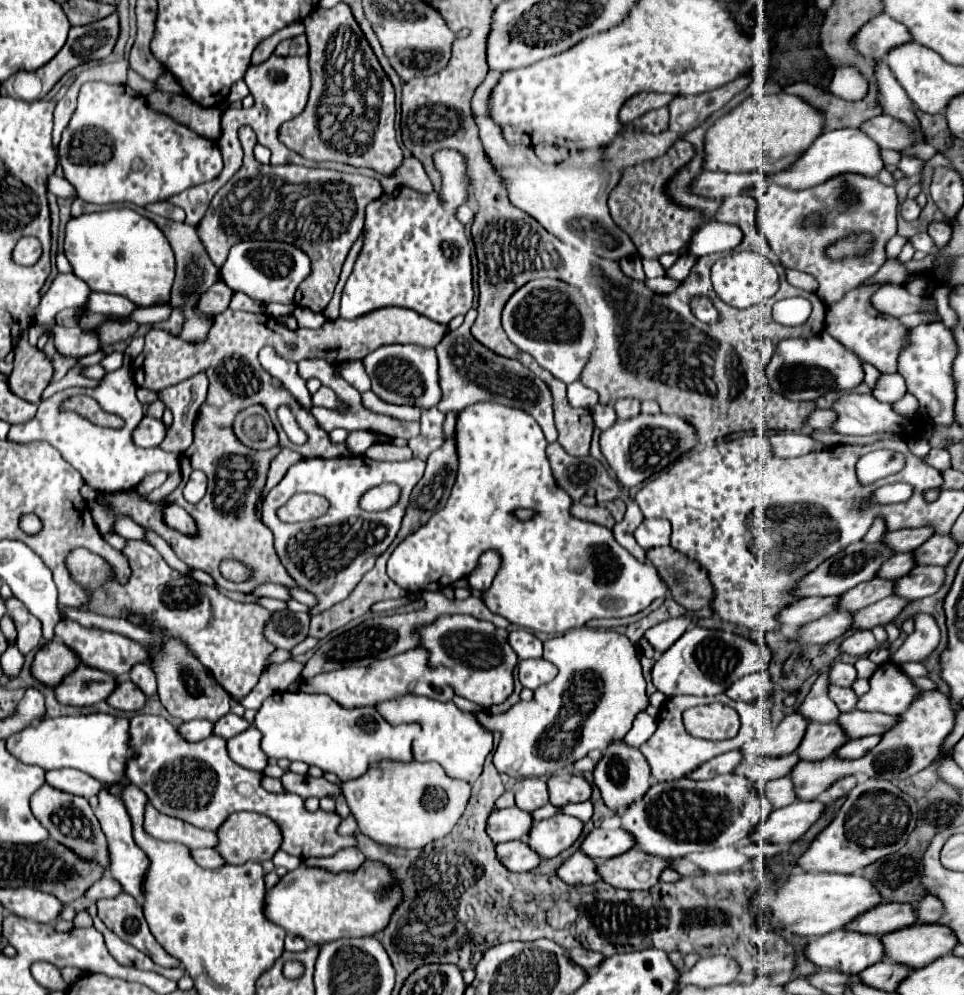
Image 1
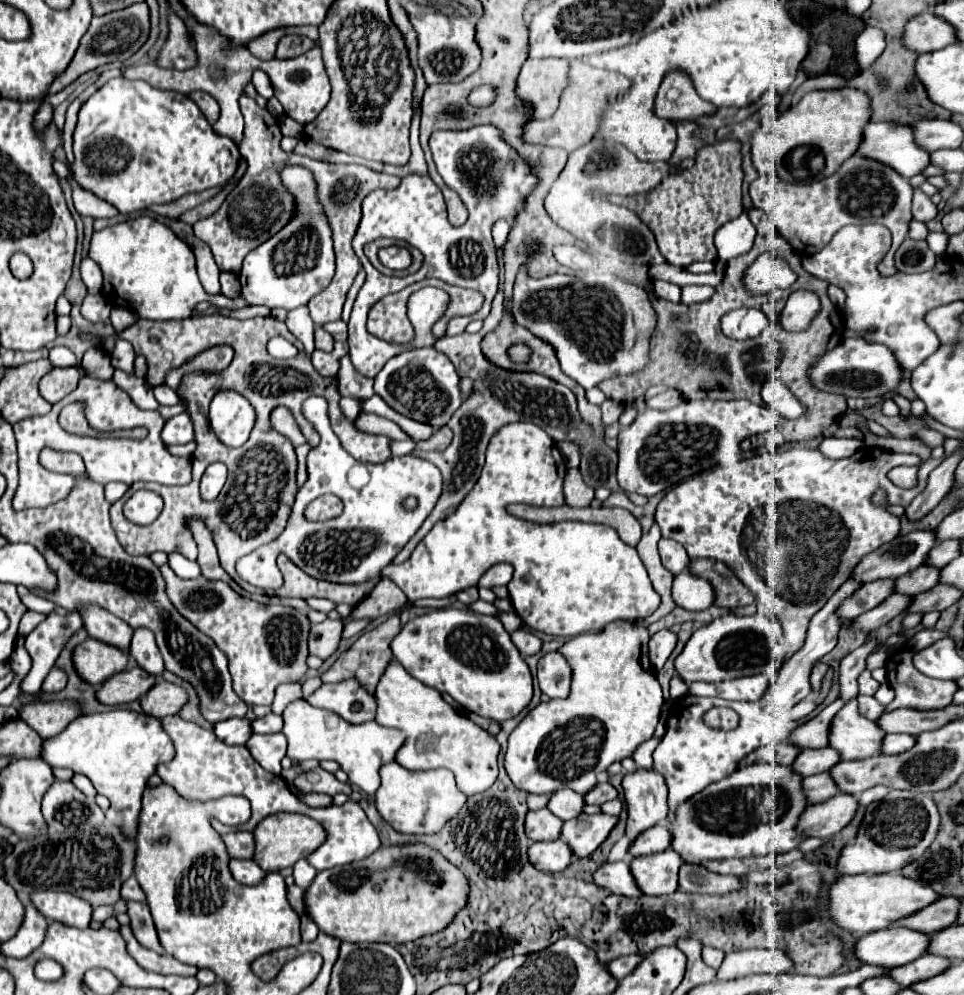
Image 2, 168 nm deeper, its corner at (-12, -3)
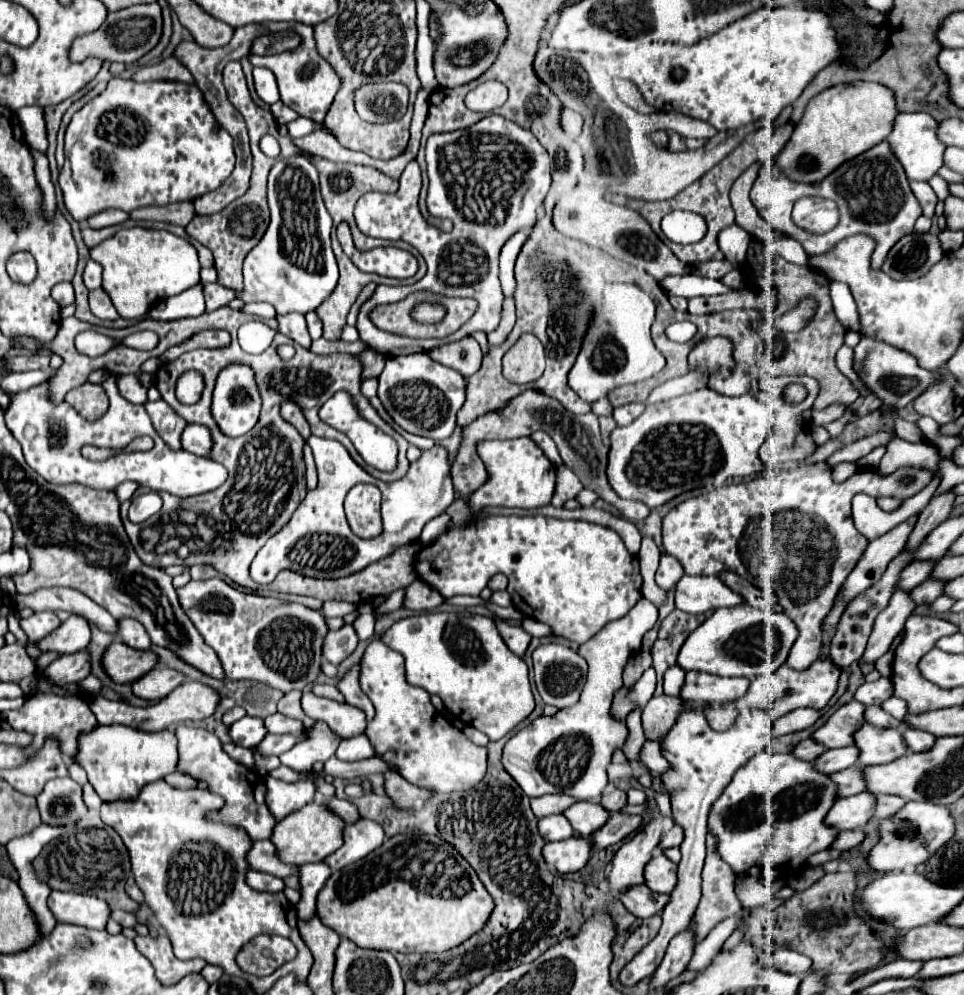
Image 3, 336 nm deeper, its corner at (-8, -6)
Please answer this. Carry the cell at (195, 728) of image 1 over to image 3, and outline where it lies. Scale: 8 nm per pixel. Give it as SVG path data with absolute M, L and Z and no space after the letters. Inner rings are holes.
M244 716L242 720L234 722L228 728L228 734L230 734L230 738L232 738L234 744L244 746L244 748L254 748L266 736L266 728L264 728L264 724L262 724L260 718Z

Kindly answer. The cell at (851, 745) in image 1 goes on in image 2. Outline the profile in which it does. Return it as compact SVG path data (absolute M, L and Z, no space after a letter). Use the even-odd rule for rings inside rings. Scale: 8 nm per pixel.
M886 735L886 741L882 745L882 753L894 755L894 753L904 753L916 745L914 735Z

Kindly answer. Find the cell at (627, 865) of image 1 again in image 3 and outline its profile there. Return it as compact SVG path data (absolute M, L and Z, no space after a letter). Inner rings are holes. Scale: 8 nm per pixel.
M654 852L654 858L646 864L646 886L658 894L670 894L676 884L676 864L672 864L662 852Z

